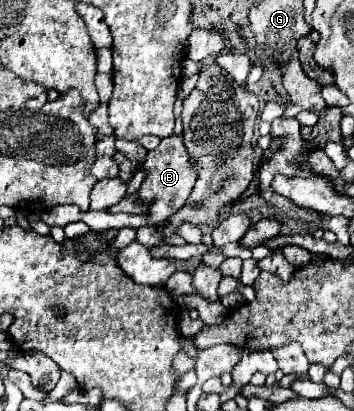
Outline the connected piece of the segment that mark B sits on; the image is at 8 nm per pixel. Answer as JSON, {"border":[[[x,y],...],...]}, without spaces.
{"border":[[[182,136],[164,138],[156,150],[148,152],[148,158],[144,164],[140,164],[140,168],[144,168],[148,172],[148,178],[142,182],[142,186],[138,190],[138,196],[144,202],[150,202],[148,226],[160,226],[166,218],[170,218],[174,212],[178,212],[186,204],[186,200],[194,188],[194,182],[198,178],[198,168],[192,166],[192,158],[186,152]]]}

